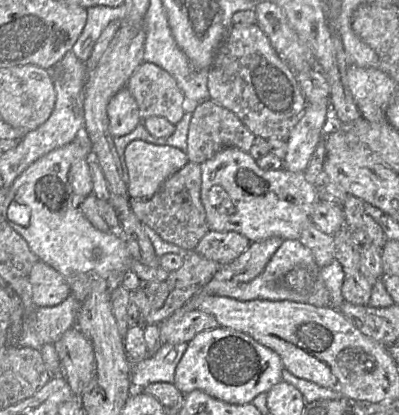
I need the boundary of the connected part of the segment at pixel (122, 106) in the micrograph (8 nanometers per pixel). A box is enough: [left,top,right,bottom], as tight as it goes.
[107,87,143,137]

